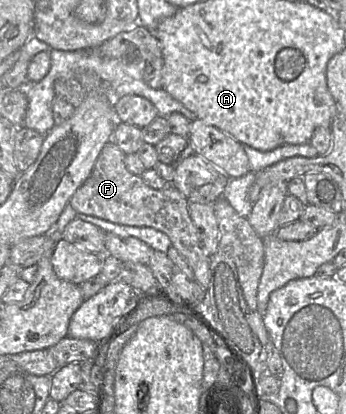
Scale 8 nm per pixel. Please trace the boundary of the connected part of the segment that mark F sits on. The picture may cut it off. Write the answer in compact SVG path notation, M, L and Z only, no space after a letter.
M109 140L100 151L90 176L74 192L68 204L77 213L122 225L151 227L163 232L184 257L198 284L207 290L210 257L204 253L198 231L189 216L189 201L172 185L163 189L153 189L146 185L140 176L126 169L124 157L119 147Z

